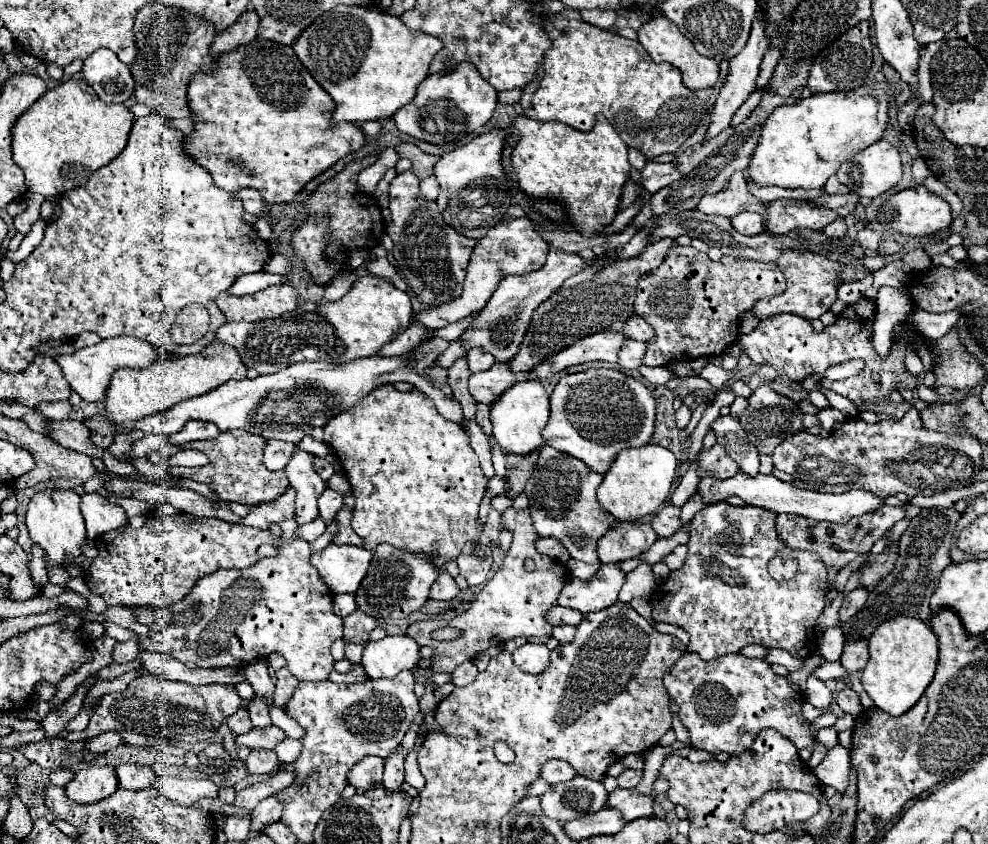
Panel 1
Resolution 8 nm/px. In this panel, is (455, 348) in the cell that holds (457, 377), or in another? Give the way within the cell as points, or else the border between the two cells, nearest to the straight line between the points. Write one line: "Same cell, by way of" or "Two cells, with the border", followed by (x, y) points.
Two cells, with the border (447, 370), (450, 369), (450, 367), (452, 367), (452, 365), (459, 358), (466, 356)

